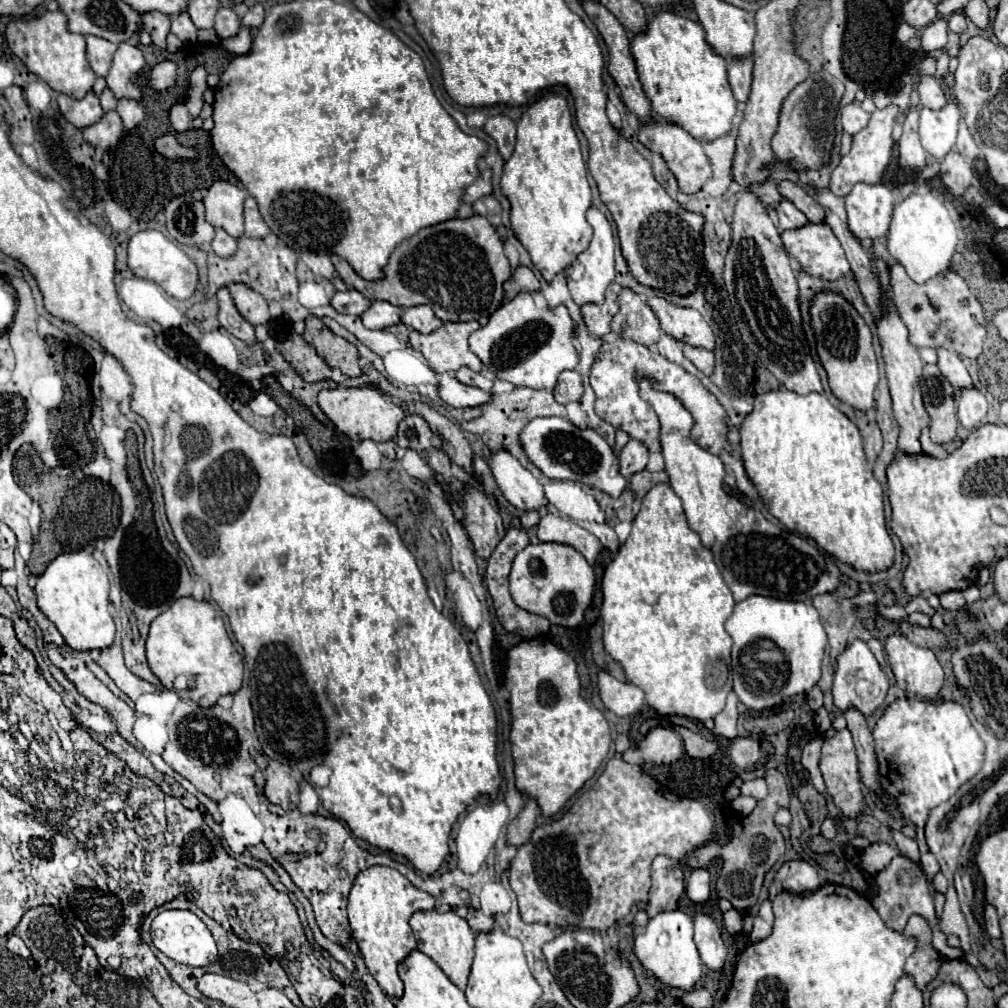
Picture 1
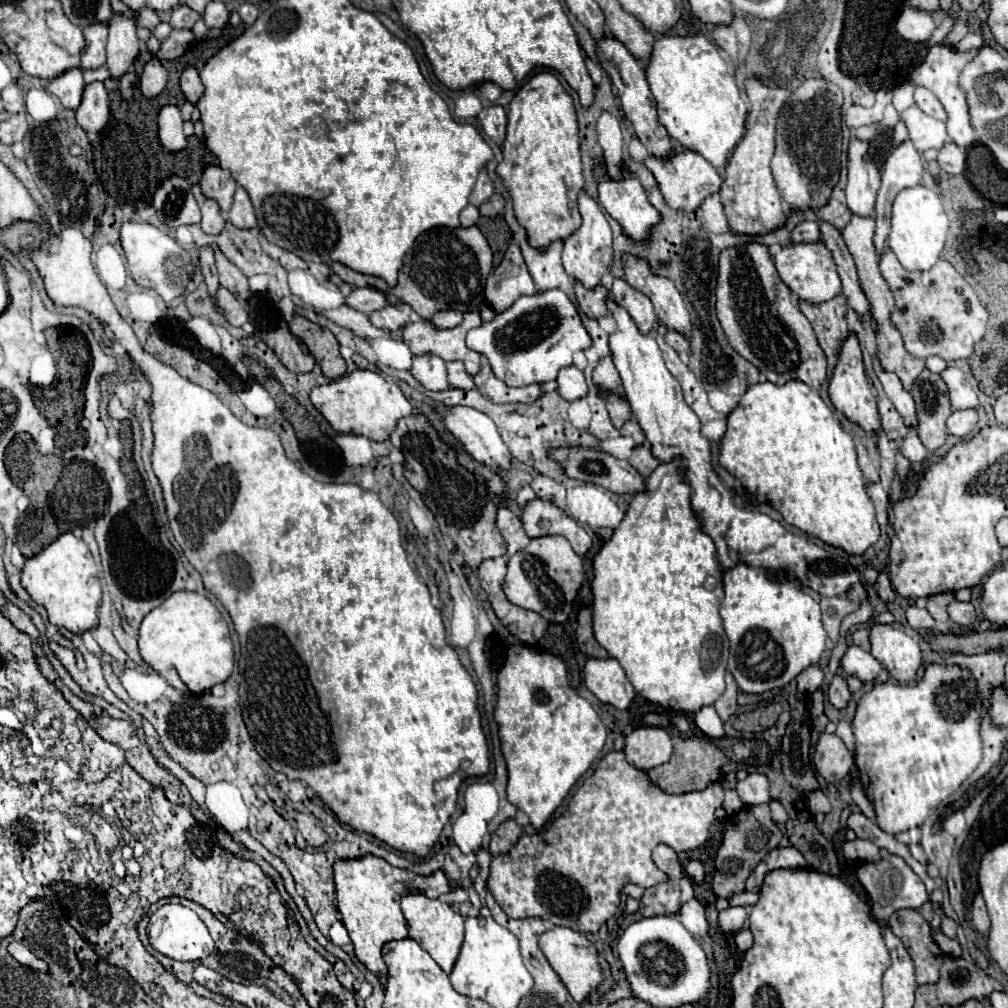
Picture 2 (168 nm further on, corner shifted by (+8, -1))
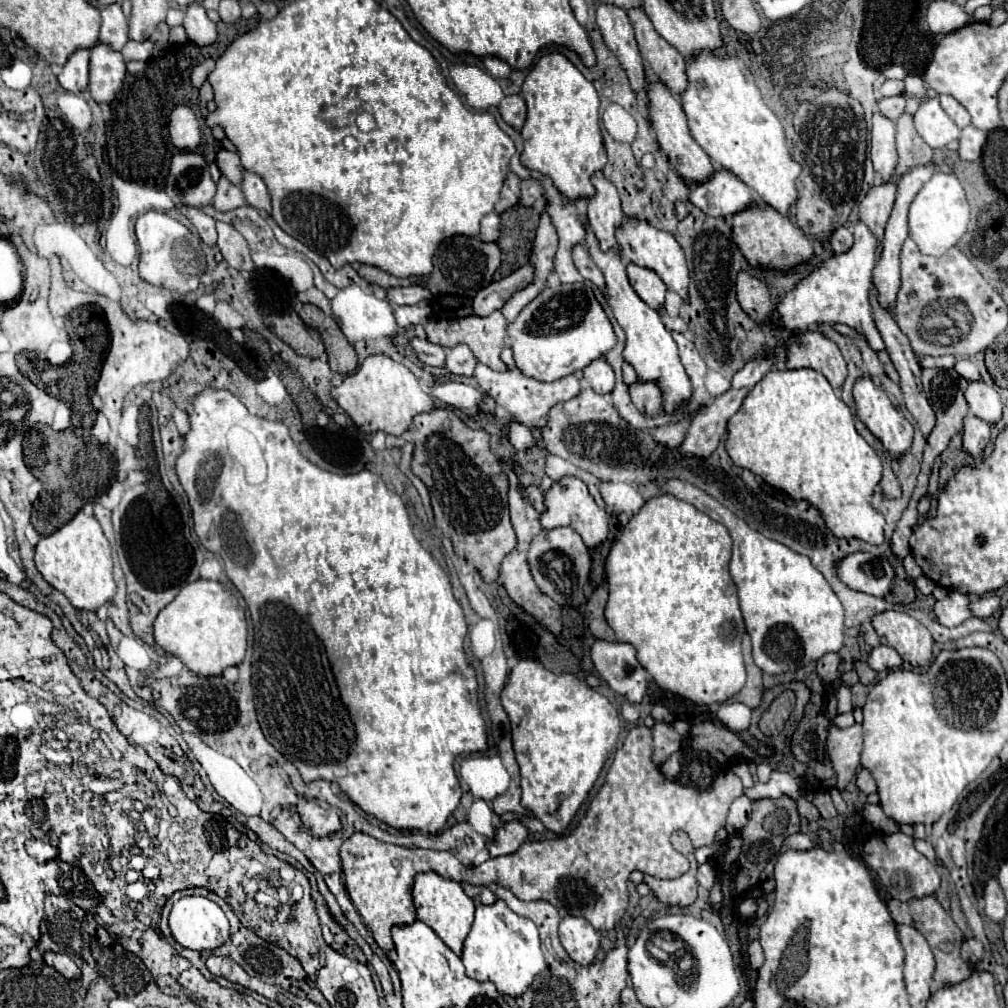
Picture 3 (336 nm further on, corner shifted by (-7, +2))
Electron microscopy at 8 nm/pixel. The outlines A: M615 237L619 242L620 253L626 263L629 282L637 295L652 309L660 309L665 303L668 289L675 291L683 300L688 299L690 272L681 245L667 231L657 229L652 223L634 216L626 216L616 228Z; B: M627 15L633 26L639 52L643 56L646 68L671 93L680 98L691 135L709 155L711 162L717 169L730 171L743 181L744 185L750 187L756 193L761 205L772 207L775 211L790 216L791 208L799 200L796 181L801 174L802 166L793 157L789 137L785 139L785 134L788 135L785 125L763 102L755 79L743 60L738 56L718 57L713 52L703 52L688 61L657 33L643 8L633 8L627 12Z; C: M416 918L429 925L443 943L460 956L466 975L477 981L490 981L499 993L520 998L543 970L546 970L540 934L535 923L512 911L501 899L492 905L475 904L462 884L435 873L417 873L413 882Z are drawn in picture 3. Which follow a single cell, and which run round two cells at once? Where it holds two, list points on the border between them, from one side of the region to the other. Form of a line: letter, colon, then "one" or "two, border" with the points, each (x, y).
A: two, border (627, 262), (632, 261), (650, 268), (668, 288)
B: two, border (689, 61), (685, 70), (688, 84), (679, 97)
C: two, border (476, 904), (470, 927), (462, 941), (460, 956)

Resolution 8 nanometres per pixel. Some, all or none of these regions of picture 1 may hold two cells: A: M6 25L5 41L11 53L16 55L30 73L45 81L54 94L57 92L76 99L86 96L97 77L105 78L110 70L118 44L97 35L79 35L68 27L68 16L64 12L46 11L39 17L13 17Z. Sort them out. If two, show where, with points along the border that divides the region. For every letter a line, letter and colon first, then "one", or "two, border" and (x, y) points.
A: two, border (85, 36), (86, 57), (91, 70), (97, 76)

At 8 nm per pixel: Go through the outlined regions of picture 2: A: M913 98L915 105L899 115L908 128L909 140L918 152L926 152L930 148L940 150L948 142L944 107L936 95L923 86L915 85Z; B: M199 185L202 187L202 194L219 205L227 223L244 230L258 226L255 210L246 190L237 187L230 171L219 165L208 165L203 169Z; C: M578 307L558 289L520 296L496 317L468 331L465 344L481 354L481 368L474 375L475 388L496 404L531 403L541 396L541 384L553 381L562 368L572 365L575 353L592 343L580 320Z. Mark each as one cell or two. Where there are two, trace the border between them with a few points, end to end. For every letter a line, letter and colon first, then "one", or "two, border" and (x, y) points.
A: two, border (914, 105), (917, 105), (925, 113), (943, 122)
B: two, border (237, 187), (232, 197), (231, 207), (225, 215)
C: two, border (481, 357), (487, 360), (489, 368), (508, 385), (539, 385)

